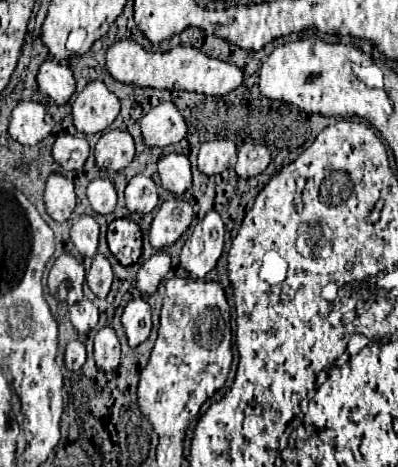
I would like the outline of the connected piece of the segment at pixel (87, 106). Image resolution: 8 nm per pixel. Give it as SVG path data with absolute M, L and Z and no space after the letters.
M89 82L73 102L73 126L81 134L103 132L119 114L119 98L103 82Z

